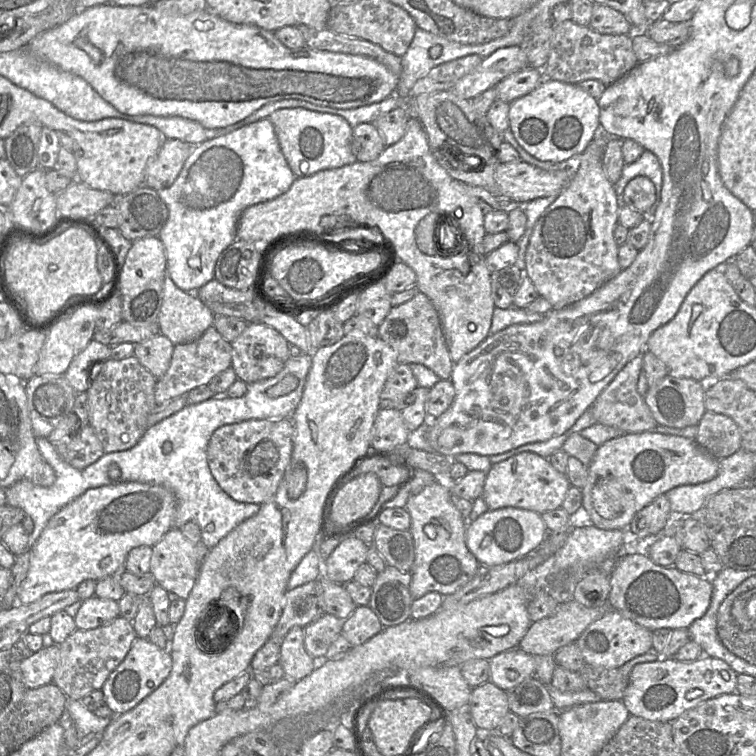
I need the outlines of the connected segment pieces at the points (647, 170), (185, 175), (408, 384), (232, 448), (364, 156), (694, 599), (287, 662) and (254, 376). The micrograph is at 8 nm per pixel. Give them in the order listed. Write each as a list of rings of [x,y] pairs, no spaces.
[[[645,150],[635,162],[625,163],[620,179],[614,184],[620,206],[623,204],[623,191],[636,176],[646,176],[655,185],[656,201],[649,210],[649,216],[652,217],[662,200],[663,172],[658,157],[650,150]]]
[[[266,118],[195,146],[173,185],[157,191],[169,210],[168,220],[158,238],[165,247],[166,271],[174,284],[182,291],[194,293],[214,279],[218,257],[237,239],[241,213],[249,206],[284,194],[296,178],[281,151],[274,127]]]
[[[398,363],[387,378],[380,394],[380,409],[398,409],[414,402],[417,380],[409,364]]]
[[[291,419],[245,420],[216,429],[208,443],[210,471],[232,499],[261,505],[276,493],[293,451],[294,425]]]
[[[361,123],[353,127],[352,151],[358,161],[373,161],[385,148],[384,140],[373,123]]]
[[[628,554],[619,558],[610,574],[610,584],[608,604],[611,610],[618,611],[650,631],[660,628],[688,629],[696,619],[701,618],[706,613],[713,593],[713,585],[707,576],[699,577],[685,573],[674,566],[660,566],[654,563],[647,554]]]
[[[292,627],[282,639],[279,663],[285,677],[293,681],[305,678],[318,665],[318,660],[312,658],[305,649],[303,627]]]
[[[261,322],[248,323],[246,329],[231,345],[231,366],[237,379],[246,384],[276,376],[290,357],[290,344],[287,340],[277,330]]]

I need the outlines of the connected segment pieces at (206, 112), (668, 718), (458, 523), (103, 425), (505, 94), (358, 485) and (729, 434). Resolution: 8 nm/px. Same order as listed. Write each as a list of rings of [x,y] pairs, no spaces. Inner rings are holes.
[[[152,4],[143,6],[97,5],[79,9],[62,25],[36,36],[26,47],[32,54],[43,61],[83,78],[106,102],[117,111],[131,116],[152,115],[160,117],[178,116],[198,122],[207,129],[224,128],[245,119],[266,104],[276,101],[295,99],[310,102],[318,106],[336,109],[351,109],[380,102],[396,94],[399,77],[378,61],[363,55],[319,51],[305,47],[292,50],[285,47],[274,32],[252,25],[239,25],[228,22],[210,10],[196,11],[184,16],[164,15],[153,8]]]
[[[703,656],[693,662],[682,662],[674,657],[660,657],[657,661],[640,663],[633,667],[629,684],[622,699],[630,715],[650,721],[672,722],[688,709],[722,694],[737,692],[737,677],[735,672],[724,660]]]
[[[437,479],[422,492],[411,496],[405,509],[411,518],[409,531],[415,547],[415,560],[410,572],[413,600],[429,592],[438,592],[443,596],[453,594],[474,577],[480,563],[466,545],[468,521],[455,506],[450,484],[444,479]]]
[[[134,356],[94,364],[90,371],[88,397],[89,424],[95,430],[105,453],[135,446],[146,430],[147,416],[157,406],[154,391],[157,379]]]
[[[534,67],[512,73],[495,86],[496,99],[510,104],[535,90],[544,78],[542,69]]]
[[[374,472],[363,473],[353,479],[348,479],[341,485],[334,498],[331,508],[332,521],[339,525],[347,524],[359,518],[367,521],[368,514],[375,506],[379,496],[382,494],[382,488],[383,486]]]
[[[706,411],[698,423],[696,442],[718,460],[741,449],[741,435],[730,417]]]

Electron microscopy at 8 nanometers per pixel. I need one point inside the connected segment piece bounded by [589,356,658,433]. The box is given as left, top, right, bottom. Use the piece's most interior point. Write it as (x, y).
(619, 405)

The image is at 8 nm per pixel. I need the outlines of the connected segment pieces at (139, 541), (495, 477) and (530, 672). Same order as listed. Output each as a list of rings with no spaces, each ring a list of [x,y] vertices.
[[[119,482],[88,489],[53,515],[30,547],[29,568],[18,590],[18,602],[30,604],[48,593],[76,589],[87,579],[118,575],[133,548],[152,547],[173,528],[175,514],[176,498],[163,485]]]
[[[522,452],[492,464],[486,472],[482,497],[490,510],[516,507],[541,515],[561,507],[570,485],[567,475],[558,472],[548,458],[533,452]]]
[[[514,648],[501,652],[489,660],[490,681],[503,691],[508,691],[524,680],[535,676],[535,656]]]

